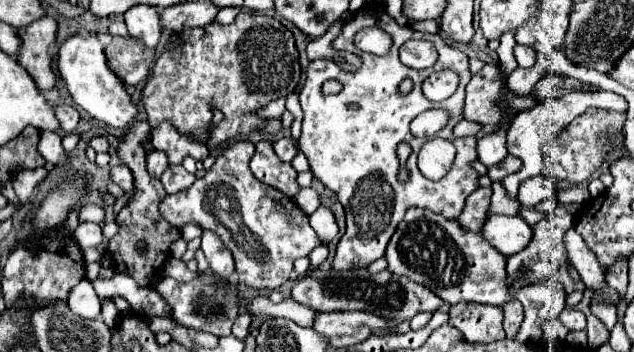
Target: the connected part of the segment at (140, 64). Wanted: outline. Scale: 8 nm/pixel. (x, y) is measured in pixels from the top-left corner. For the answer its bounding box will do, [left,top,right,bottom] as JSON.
[105,37,155,85]

